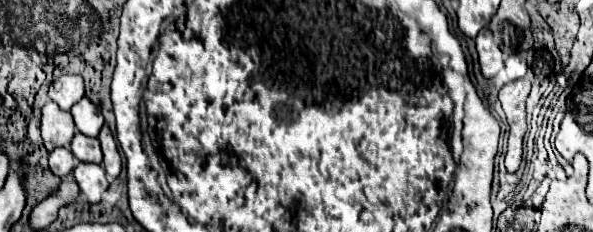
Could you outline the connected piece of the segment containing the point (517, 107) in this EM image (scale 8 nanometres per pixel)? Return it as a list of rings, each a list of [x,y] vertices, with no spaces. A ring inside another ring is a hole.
[[[517,79],[517,81],[511,81],[507,85],[503,85],[499,89],[499,101],[501,101],[501,107],[505,111],[505,117],[507,117],[507,123],[511,127],[509,131],[509,149],[507,149],[507,155],[505,155],[505,167],[509,173],[515,173],[521,165],[521,143],[523,143],[523,135],[527,131],[527,125],[525,125],[525,99],[531,91],[531,83],[527,79]]]

